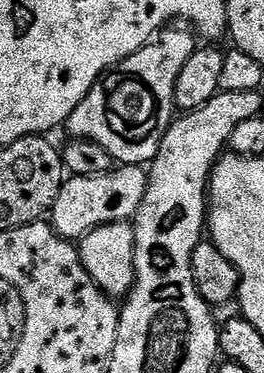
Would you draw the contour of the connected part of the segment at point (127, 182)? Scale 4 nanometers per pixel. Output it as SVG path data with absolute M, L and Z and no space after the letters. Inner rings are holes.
M125 166L109 169L102 174L72 176L58 192L58 200L50 211L50 221L56 231L69 240L79 240L105 222L124 222L135 219L148 187L148 170L144 166Z

